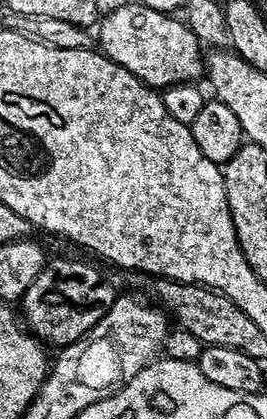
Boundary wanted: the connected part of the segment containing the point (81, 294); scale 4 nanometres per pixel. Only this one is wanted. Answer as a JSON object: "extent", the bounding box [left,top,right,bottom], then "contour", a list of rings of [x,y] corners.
{"extent":[20,257,115,348],"contour":[[[51,257],[24,292],[20,301],[21,317],[39,342],[51,342],[54,348],[61,348],[74,341],[81,341],[112,308],[115,297],[114,286],[102,275],[100,267],[93,266],[82,258]]]}

